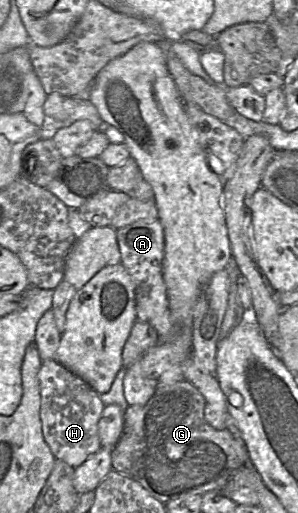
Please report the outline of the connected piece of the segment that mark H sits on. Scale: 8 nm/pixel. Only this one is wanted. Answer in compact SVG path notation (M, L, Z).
M54 359L43 361L39 370L39 383L44 440L56 460L77 468L101 448L98 422L105 405L100 394L87 382Z

